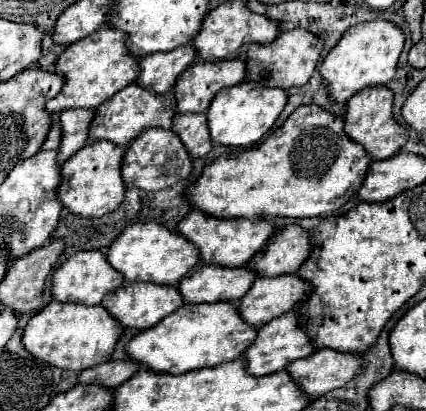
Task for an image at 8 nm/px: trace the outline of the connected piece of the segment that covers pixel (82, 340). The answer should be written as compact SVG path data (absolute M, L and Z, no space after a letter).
M50 301L26 325L22 335L22 345L32 357L48 365L70 371L84 371L88 367L96 367L108 361L120 335L122 327L108 315L108 311L102 305L88 307L76 303Z

